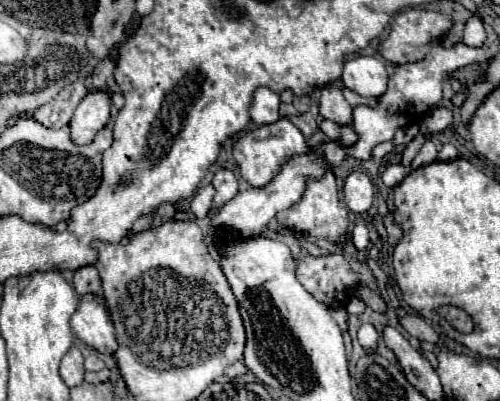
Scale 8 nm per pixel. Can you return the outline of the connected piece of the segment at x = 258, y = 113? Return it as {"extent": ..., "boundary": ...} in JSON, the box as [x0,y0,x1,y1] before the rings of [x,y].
{"extent":[251,87,281,125],"boundary":[[[257,87],[253,93],[253,101],[251,101],[251,119],[257,125],[267,125],[267,123],[275,123],[279,119],[279,105],[281,105],[281,97],[279,93],[275,93],[269,87]]]}

